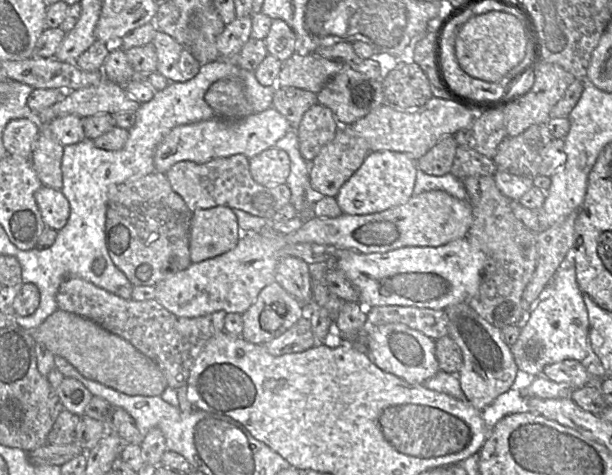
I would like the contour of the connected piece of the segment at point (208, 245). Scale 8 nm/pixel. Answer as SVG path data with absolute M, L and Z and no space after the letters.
M216 206L193 212L190 257L200 263L233 250L240 240L240 228L233 210Z

